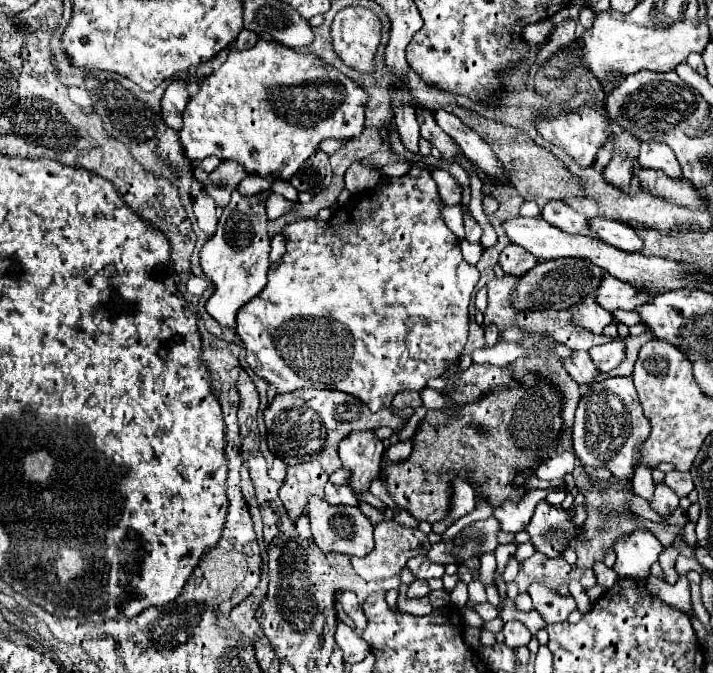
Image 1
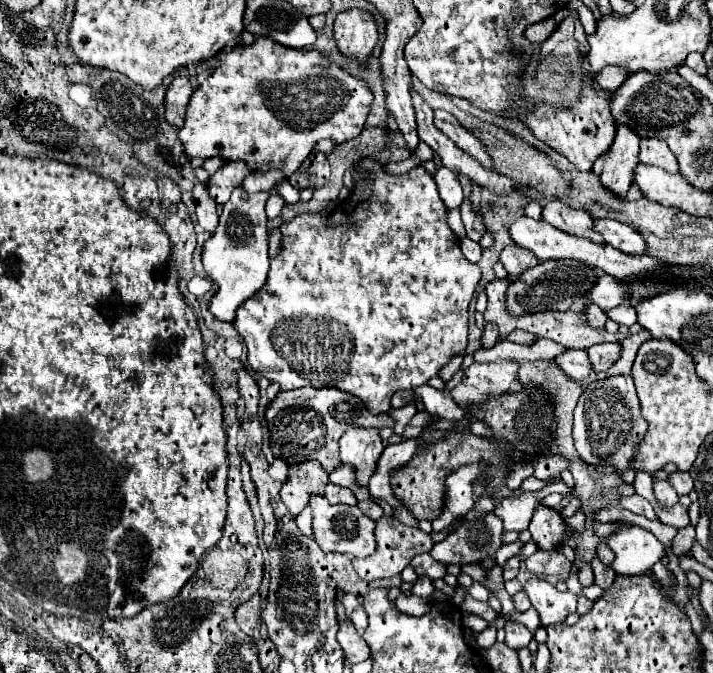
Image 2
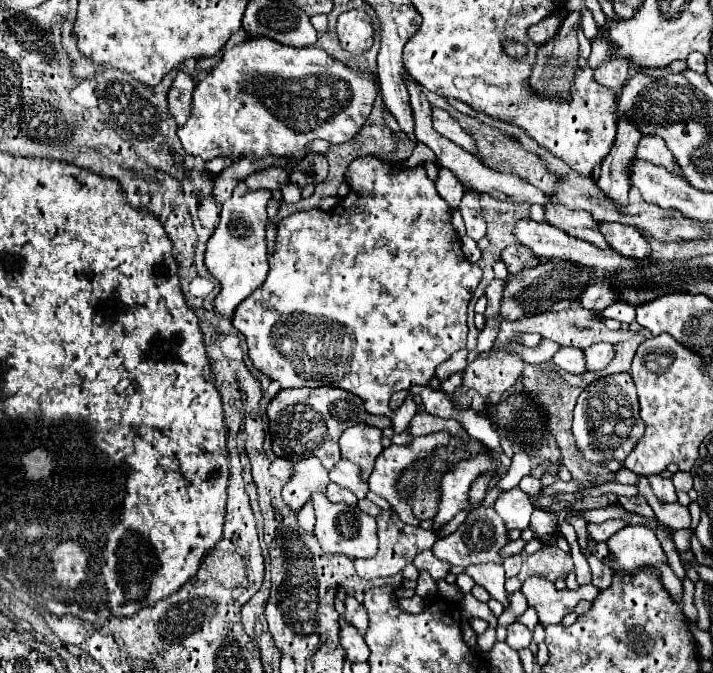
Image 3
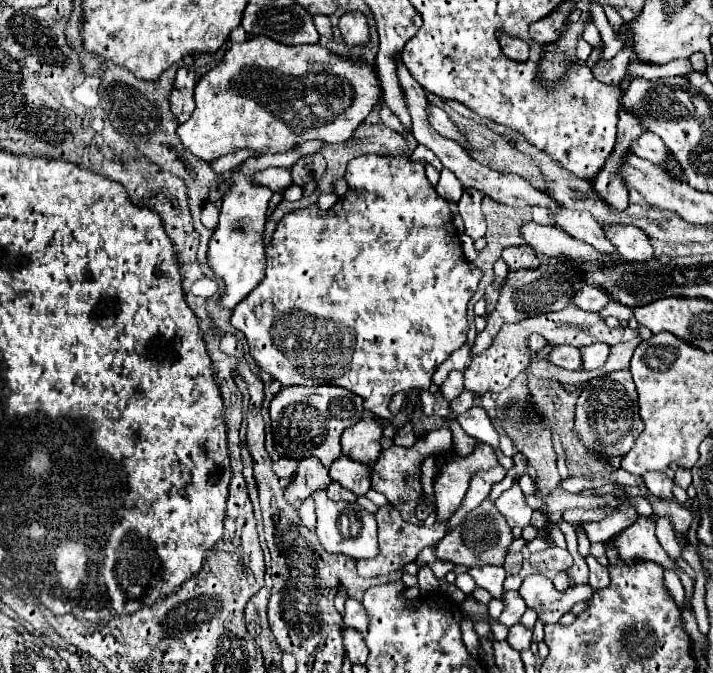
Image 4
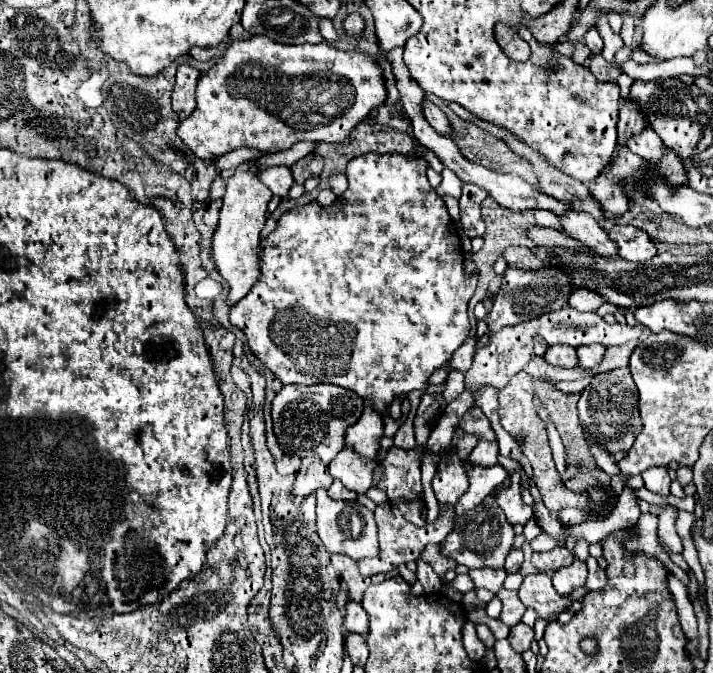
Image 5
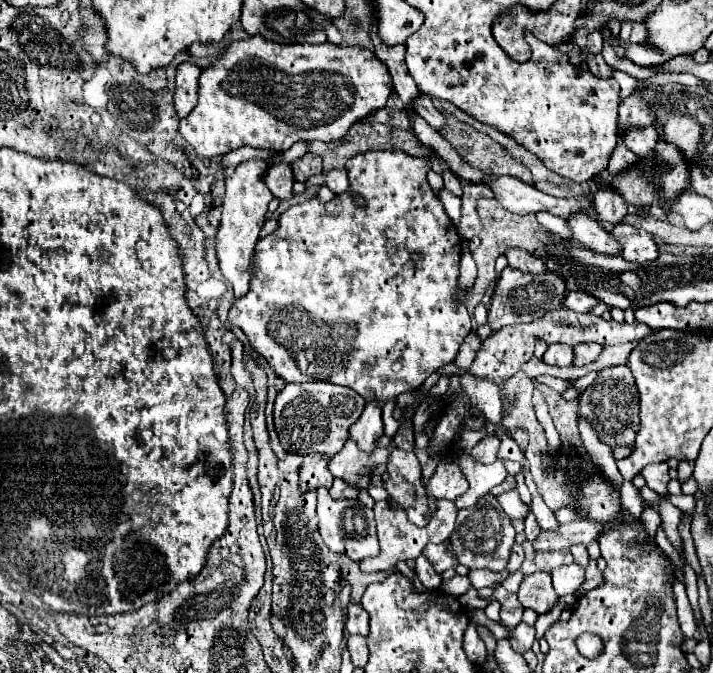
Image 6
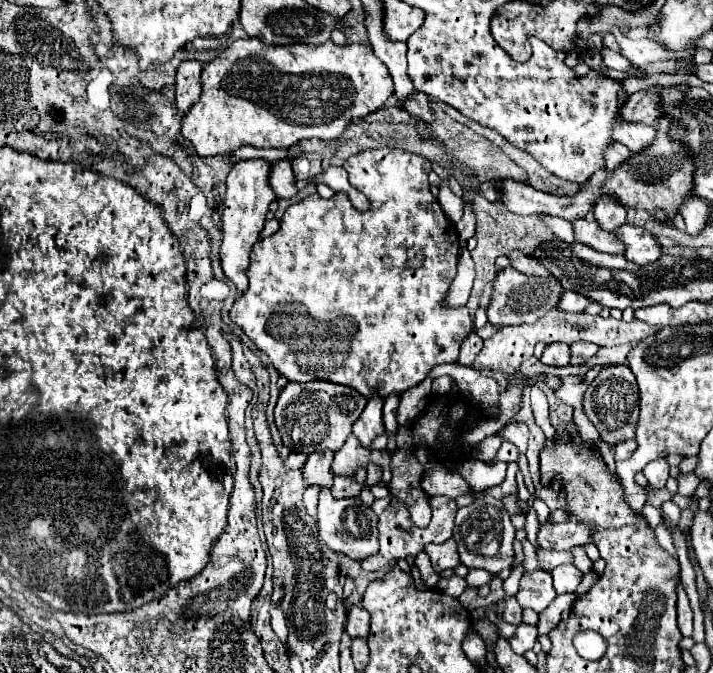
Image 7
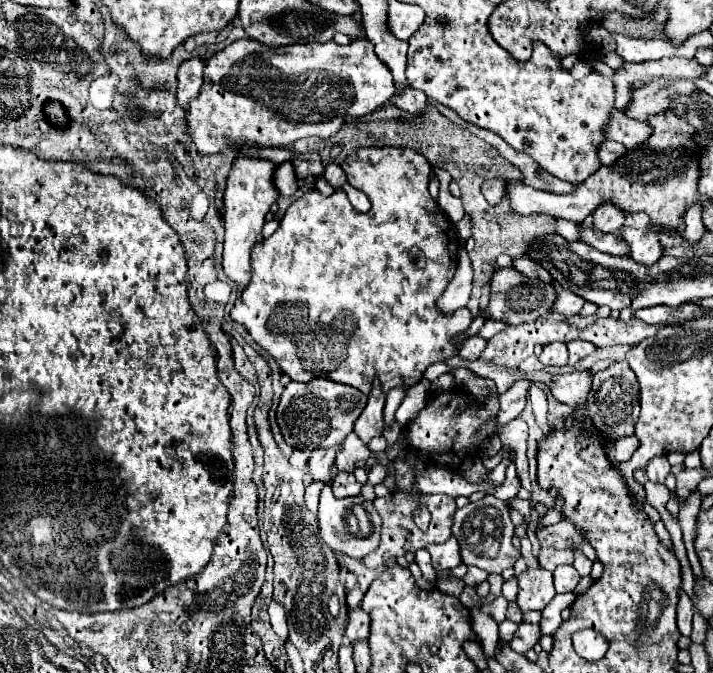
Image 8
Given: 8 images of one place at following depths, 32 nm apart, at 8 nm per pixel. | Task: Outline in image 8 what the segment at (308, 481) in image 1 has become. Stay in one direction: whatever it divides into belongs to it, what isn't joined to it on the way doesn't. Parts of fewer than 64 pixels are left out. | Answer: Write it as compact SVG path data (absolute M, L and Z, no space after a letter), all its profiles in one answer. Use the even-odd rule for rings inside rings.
M324 448L324 450L312 452L308 466L310 466L310 474L312 474L314 480L330 482L330 466L336 458L336 452L338 452L336 448Z

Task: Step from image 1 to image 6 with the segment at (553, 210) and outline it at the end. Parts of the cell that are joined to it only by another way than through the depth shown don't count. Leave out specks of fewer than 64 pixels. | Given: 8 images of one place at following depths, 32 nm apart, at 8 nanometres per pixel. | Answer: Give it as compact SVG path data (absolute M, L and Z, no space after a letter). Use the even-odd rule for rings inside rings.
M588 214L572 216L572 220L568 220L568 224L572 230L572 238L578 240L580 244L584 244L586 248L592 248L600 254L620 254L622 252L622 246L614 240L614 236L608 230L604 230Z

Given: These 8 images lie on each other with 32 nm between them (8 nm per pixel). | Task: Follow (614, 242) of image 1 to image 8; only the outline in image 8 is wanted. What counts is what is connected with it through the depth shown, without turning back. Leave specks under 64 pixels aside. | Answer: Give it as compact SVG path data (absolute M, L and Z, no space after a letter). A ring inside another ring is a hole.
M622 228L624 240L630 246L630 258L638 264L654 264L662 258L664 246L658 240L658 232L650 228Z

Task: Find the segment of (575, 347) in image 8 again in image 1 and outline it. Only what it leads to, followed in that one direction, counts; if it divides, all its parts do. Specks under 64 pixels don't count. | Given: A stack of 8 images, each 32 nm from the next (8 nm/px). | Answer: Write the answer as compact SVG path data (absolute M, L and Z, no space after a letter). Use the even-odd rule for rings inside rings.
M614 340L608 344L600 344L600 346L592 346L588 350L594 366L600 372L610 372L612 368L616 368L622 360L624 360L624 342L622 340Z

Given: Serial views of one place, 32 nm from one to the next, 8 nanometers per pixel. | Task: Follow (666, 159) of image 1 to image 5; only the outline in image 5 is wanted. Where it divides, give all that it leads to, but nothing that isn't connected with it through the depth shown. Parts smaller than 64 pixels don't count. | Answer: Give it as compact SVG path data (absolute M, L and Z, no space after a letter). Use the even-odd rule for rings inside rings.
M644 128L640 134L630 136L628 142L626 142L626 146L628 146L634 154L642 156L644 160L656 162L656 160L660 160L660 156L662 156L662 146L664 146L664 142L660 140L660 136L656 136L656 132L654 132L652 128Z

